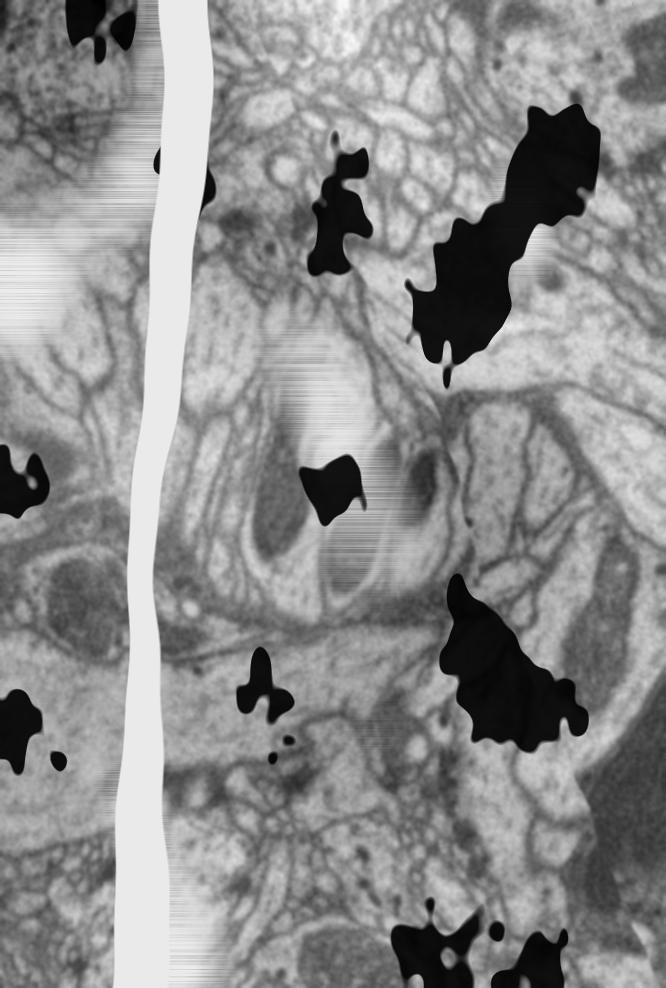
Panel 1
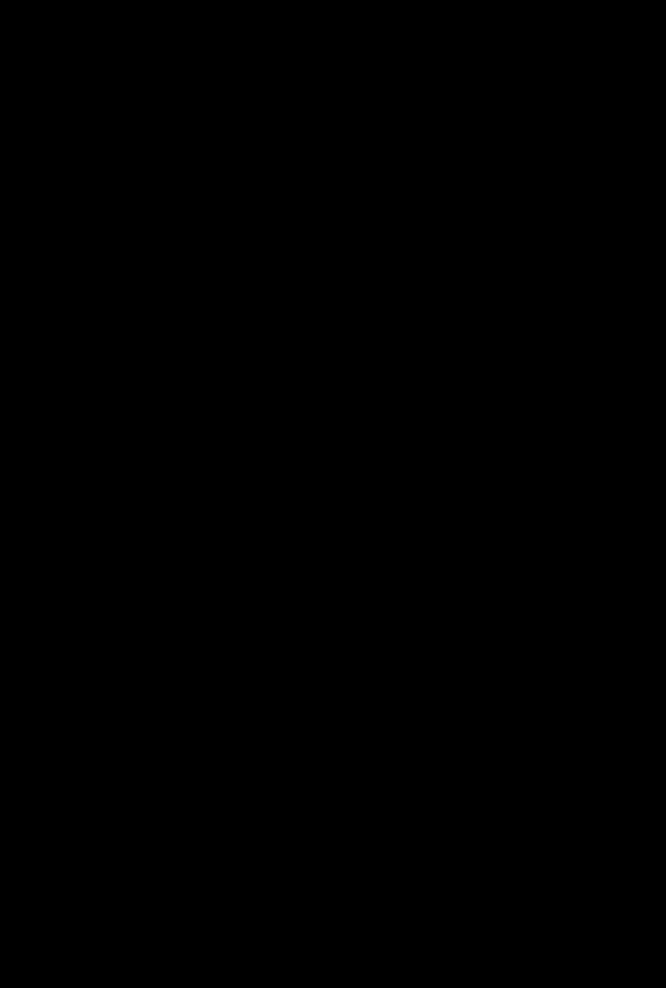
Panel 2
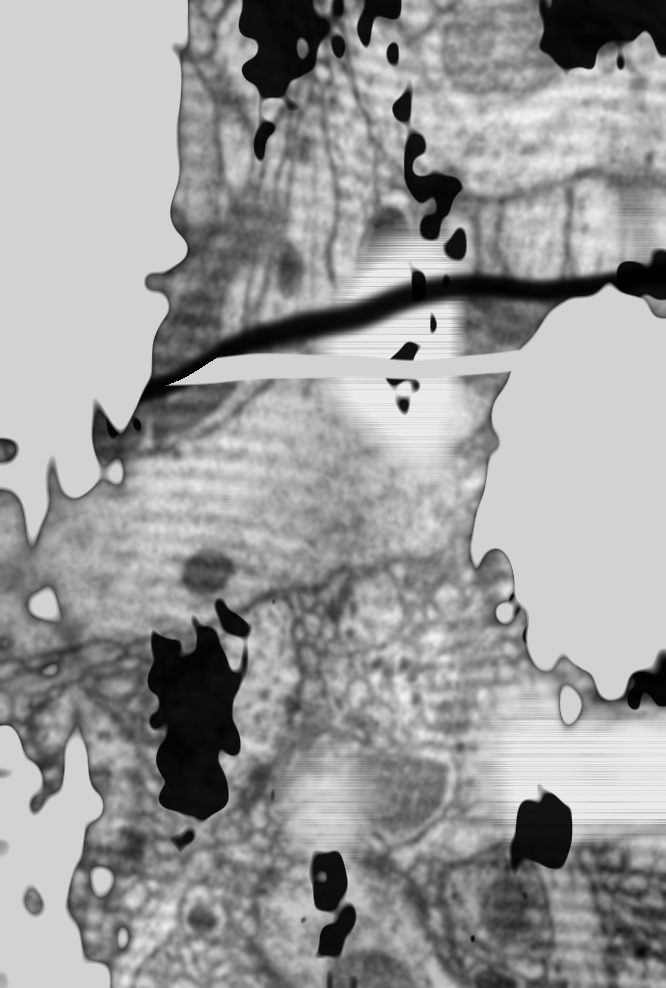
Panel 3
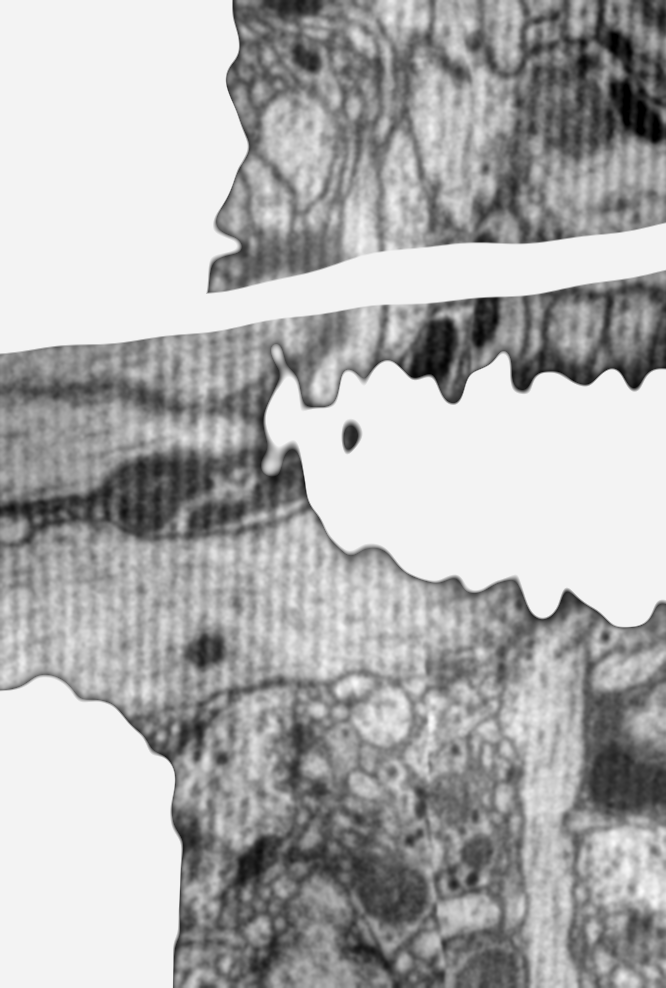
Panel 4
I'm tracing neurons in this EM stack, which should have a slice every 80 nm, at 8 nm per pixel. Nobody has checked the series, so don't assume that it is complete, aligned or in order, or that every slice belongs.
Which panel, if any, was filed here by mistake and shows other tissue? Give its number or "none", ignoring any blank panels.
none

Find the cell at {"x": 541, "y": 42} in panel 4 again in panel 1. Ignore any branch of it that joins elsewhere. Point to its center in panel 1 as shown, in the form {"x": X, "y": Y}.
{"x": 420, "y": 198}

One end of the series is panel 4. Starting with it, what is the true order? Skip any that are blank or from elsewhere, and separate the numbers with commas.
4, 3, 1

